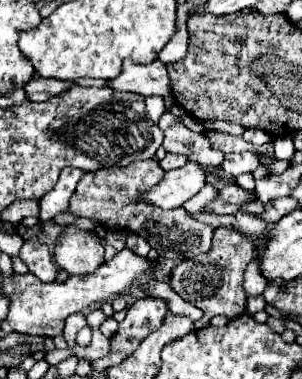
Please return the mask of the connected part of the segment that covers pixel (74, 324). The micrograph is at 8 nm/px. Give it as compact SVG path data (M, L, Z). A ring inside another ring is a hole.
M76 313L70 316L70 320L66 322L66 328L64 328L64 338L68 342L68 348L76 348L76 334L86 326L86 318L84 314Z

